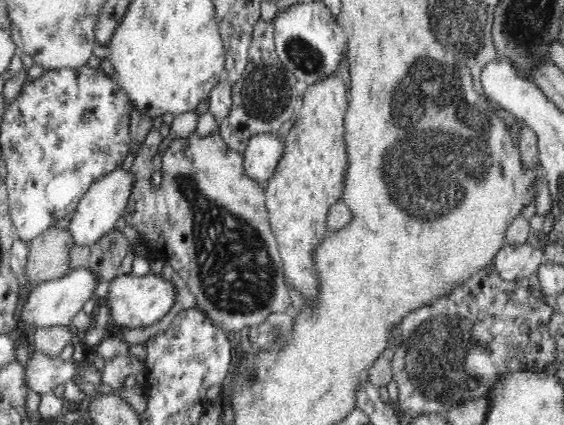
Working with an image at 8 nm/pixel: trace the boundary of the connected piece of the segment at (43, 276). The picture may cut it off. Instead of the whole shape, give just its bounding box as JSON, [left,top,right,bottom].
[25,226,74,287]

